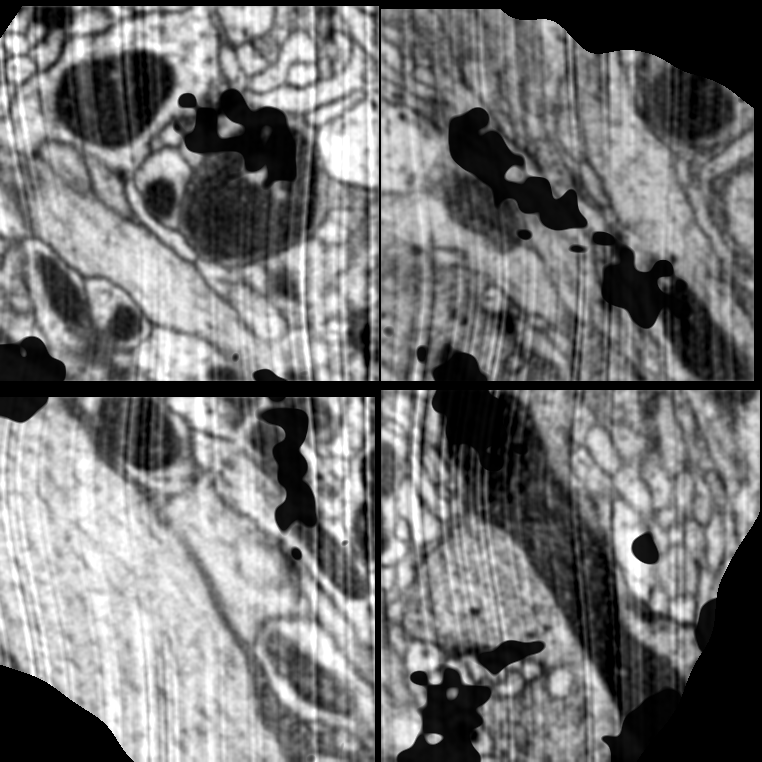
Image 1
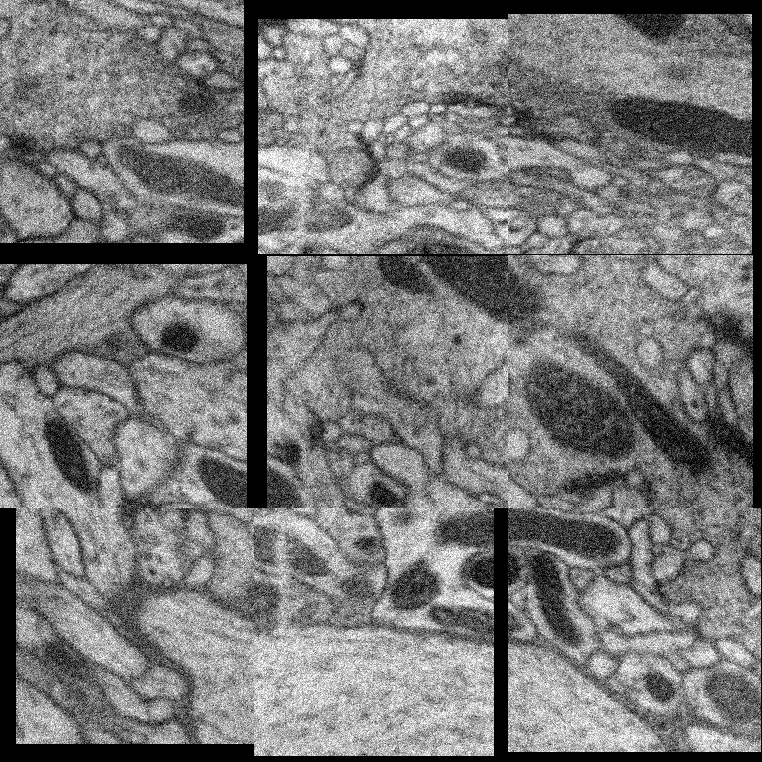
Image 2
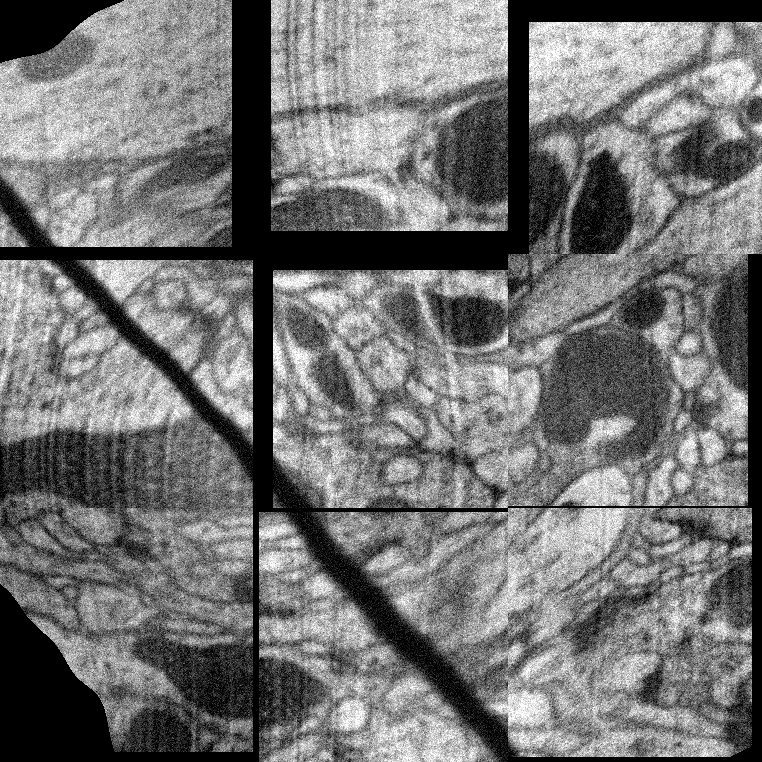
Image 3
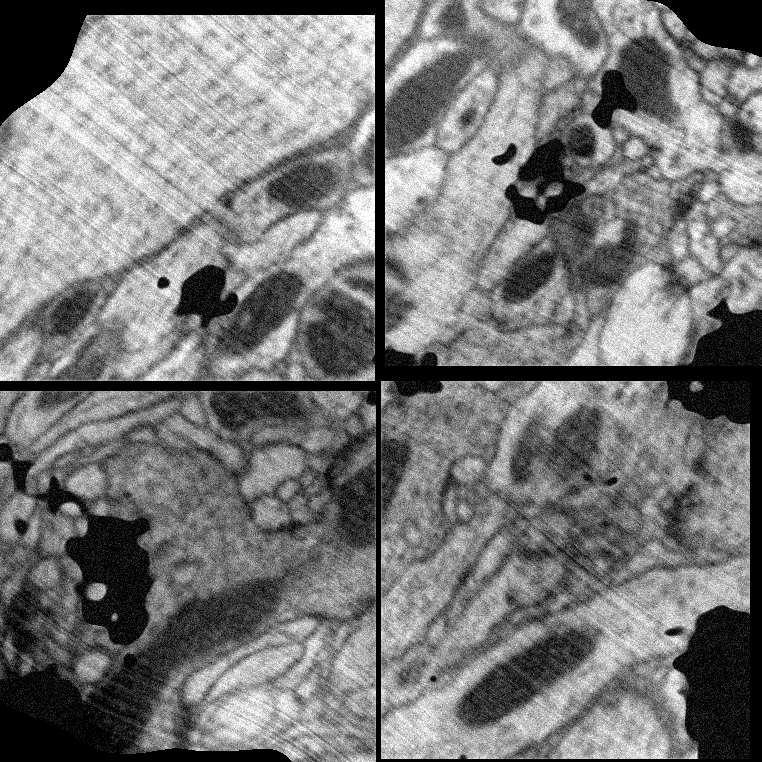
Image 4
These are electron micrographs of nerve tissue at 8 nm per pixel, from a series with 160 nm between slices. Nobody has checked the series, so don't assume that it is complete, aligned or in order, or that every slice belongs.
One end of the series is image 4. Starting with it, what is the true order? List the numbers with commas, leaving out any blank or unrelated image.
4, 1, 3, 2

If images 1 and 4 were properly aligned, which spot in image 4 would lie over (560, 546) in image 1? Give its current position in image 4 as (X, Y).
(262, 599)

